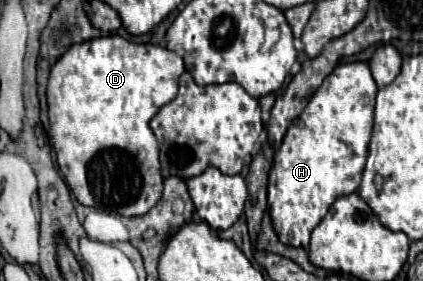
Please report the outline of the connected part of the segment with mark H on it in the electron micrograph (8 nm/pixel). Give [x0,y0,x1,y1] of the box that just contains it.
[268,62,378,248]

